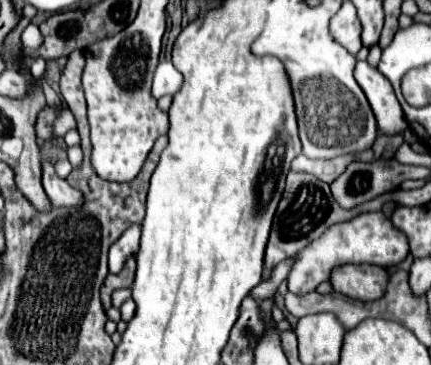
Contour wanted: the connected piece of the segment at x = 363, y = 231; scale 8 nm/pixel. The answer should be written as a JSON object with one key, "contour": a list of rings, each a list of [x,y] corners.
{"contour":[[[381,211],[363,213],[351,221],[331,225],[319,239],[311,241],[303,251],[299,251],[291,263],[291,271],[287,275],[287,287],[291,293],[297,295],[311,293],[317,289],[319,283],[331,279],[331,271],[337,265],[373,263],[381,267],[393,267],[399,265],[407,257],[407,253],[409,253],[407,237],[401,231],[397,231],[391,225],[391,221],[385,219],[385,215],[381,215]]]}

